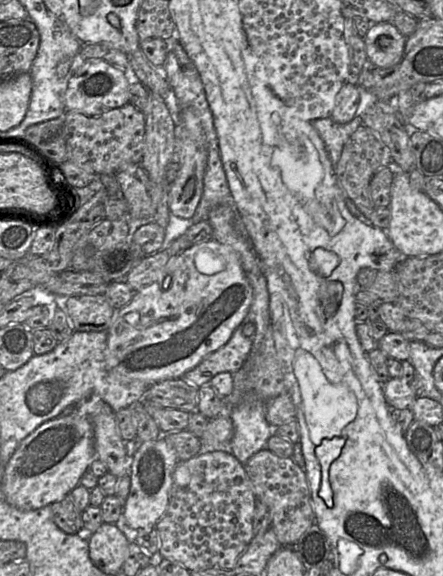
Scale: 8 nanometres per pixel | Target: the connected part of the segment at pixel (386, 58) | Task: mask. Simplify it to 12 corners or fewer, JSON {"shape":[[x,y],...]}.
{"shape":[[391,22],[372,24],[364,37],[369,62],[397,65],[406,40]]}

